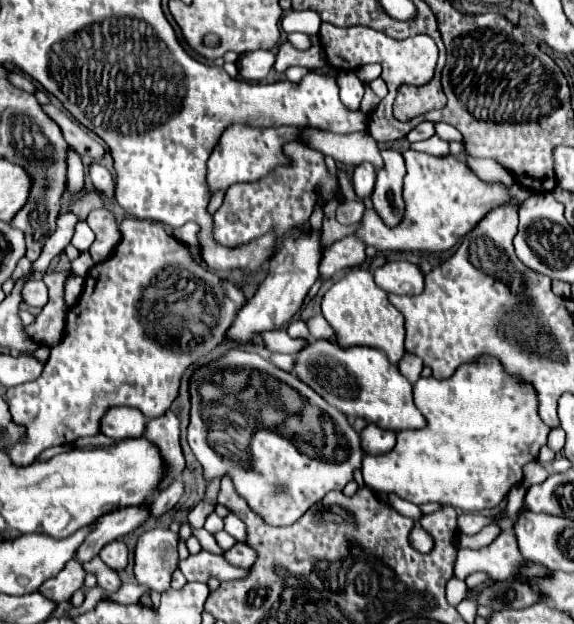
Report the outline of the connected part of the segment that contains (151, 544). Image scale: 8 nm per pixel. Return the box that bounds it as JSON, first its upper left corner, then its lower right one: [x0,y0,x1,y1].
[135,529,177,593]

